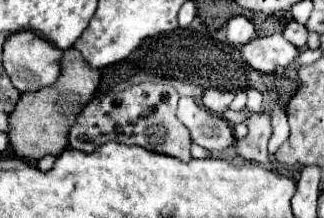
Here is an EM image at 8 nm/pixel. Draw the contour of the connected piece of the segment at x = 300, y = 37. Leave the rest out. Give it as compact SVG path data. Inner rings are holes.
M288 19L282 25L282 35L296 47L306 47L306 39L308 39L308 31L302 23L298 23L296 19Z

